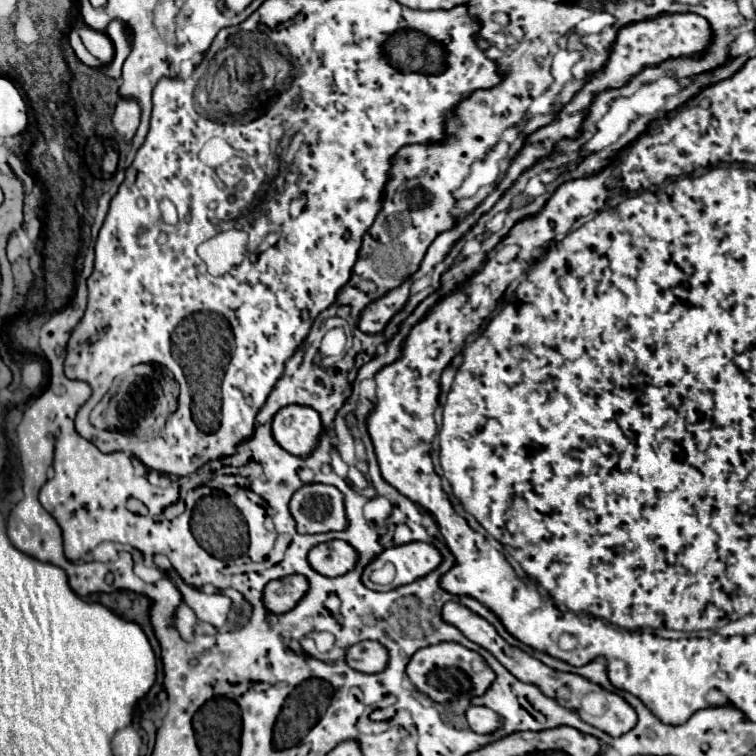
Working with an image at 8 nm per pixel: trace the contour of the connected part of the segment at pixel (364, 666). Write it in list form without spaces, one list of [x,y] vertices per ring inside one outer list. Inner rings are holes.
[[[365,640],[347,650],[347,662],[351,668],[365,674],[379,674],[387,668],[387,648],[375,640]]]

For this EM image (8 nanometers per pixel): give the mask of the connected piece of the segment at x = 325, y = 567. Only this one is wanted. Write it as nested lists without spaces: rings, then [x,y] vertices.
[[[331,540],[309,552],[309,564],[323,576],[343,576],[355,568],[359,554],[343,540]]]

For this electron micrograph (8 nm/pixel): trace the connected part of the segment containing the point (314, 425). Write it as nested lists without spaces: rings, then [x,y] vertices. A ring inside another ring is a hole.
[[[285,406],[273,418],[273,436],[293,456],[307,458],[319,444],[323,422],[309,406]]]

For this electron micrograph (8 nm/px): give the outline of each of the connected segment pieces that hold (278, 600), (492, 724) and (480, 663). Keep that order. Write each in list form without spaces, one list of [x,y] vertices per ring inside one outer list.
[[[293,574],[279,580],[271,580],[265,586],[263,600],[269,612],[285,614],[293,610],[295,604],[299,604],[299,600],[307,594],[307,590],[309,590],[307,578],[303,578],[303,574]]]
[[[469,706],[467,722],[477,734],[493,734],[503,724],[503,718],[499,718],[499,714],[495,714],[491,708]]]
[[[441,642],[417,650],[411,662],[407,664],[407,676],[417,686],[419,692],[423,692],[435,702],[451,702],[461,696],[471,700],[483,696],[495,682],[495,672],[491,670],[491,666],[487,666],[483,656],[479,656],[473,650],[467,650],[457,642]]]

